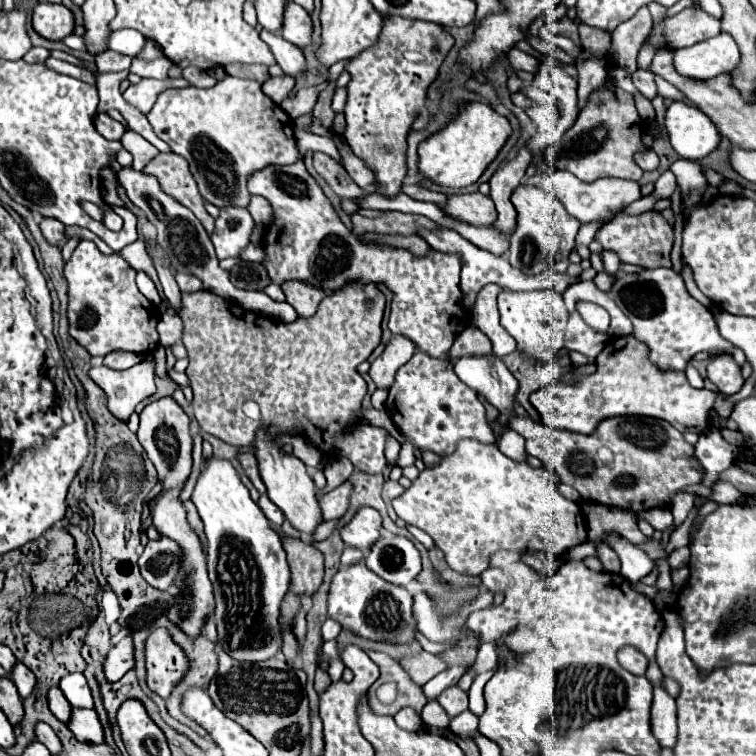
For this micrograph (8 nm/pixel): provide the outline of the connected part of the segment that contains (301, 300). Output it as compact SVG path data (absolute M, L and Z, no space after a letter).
M284 282L282 290L286 294L286 302L290 302L300 316L312 316L320 304L320 300L326 296L324 290L318 290L318 286L310 286L308 282Z

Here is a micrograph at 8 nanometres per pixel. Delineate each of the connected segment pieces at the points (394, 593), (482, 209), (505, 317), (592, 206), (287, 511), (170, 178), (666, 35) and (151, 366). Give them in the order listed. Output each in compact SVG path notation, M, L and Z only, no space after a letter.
M358 562L350 568L342 568L332 578L328 596L328 616L336 620L344 630L350 630L362 638L390 644L410 644L416 640L414 634L418 630L418 622L412 612L412 602L414 598L406 588L382 580L372 570L368 570L364 562Z
M452 194L442 206L450 218L470 222L472 226L490 226L496 220L496 206L484 194Z
M554 290L500 292L498 310L500 310L500 324L518 342L518 350L522 350L528 358L534 360L550 360L550 362L556 360L564 342L564 328L568 322L568 312L564 308L562 294Z
M552 170L546 180L540 184L544 190L556 194L556 198L564 204L568 214L572 214L580 224L590 224L594 220L610 218L618 212L622 212L628 204L640 198L640 186L634 180L620 180L620 178L598 178L594 182L580 182L574 174L568 170Z
M258 432L254 446L256 446L256 456L258 456L260 476L268 488L268 498L280 506L284 516L290 520L290 524L298 532L312 538L314 530L324 522L324 518L322 518L322 510L318 504L316 486L314 486L314 480L310 478L310 474L306 470L306 464L300 458L296 458L294 454L282 454L280 446L272 442L268 432Z
M158 154L154 160L150 160L144 168L144 172L154 174L160 180L160 186L166 194L178 198L184 206L188 206L196 218L202 222L208 234L214 230L214 218L206 212L204 200L200 196L200 190L194 182L194 176L190 174L188 162L178 154Z
M690 6L684 8L680 14L656 24L650 42L654 48L670 46L678 50L716 34L720 34L720 20L698 6Z
M156 358L142 360L128 370L112 370L108 366L96 366L90 370L90 378L106 392L110 412L128 420L136 404L156 391Z

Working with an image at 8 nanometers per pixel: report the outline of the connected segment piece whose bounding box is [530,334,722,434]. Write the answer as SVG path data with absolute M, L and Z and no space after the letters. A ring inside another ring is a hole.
M628 334L622 338L608 338L606 348L596 358L596 372L592 376L572 386L554 384L540 388L530 396L530 402L540 412L544 424L580 434L592 434L598 422L606 418L630 414L662 418L680 432L694 430L700 434L710 426L710 412L718 396L722 394L708 388L692 388L684 372L658 370L658 366L650 362L646 346Z

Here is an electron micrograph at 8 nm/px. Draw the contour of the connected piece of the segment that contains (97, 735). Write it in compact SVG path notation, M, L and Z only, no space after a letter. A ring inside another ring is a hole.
M74 708L70 718L70 730L80 742L88 744L104 744L104 728L100 724L100 718L94 710L82 710Z

